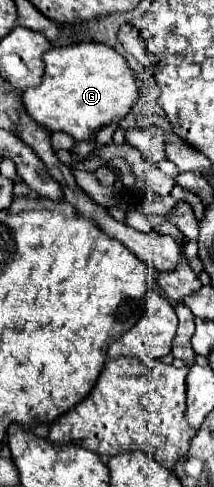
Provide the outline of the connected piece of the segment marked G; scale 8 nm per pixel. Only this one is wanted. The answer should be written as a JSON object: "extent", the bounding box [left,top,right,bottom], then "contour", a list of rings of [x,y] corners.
{"extent":[22,42,140,142],"contour":[[[82,42],[74,46],[62,46],[62,48],[50,48],[44,52],[44,76],[42,84],[36,88],[28,88],[22,92],[24,108],[28,116],[38,124],[44,126],[50,132],[64,132],[70,134],[76,142],[90,142],[96,138],[96,132],[108,124],[118,124],[132,108],[140,94],[140,84],[126,64],[126,60],[112,50],[110,46],[104,44],[94,44],[94,42]]]}

